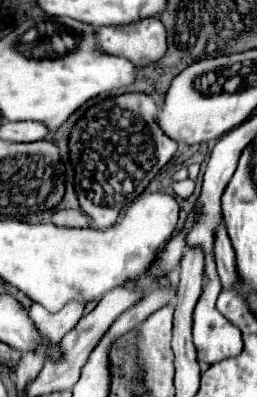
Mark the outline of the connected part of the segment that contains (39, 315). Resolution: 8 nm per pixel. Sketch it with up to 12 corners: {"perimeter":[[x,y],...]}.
{"perimeter":[[31,303],[35,327],[59,343],[81,319],[83,305],[69,303],[49,313]]}

